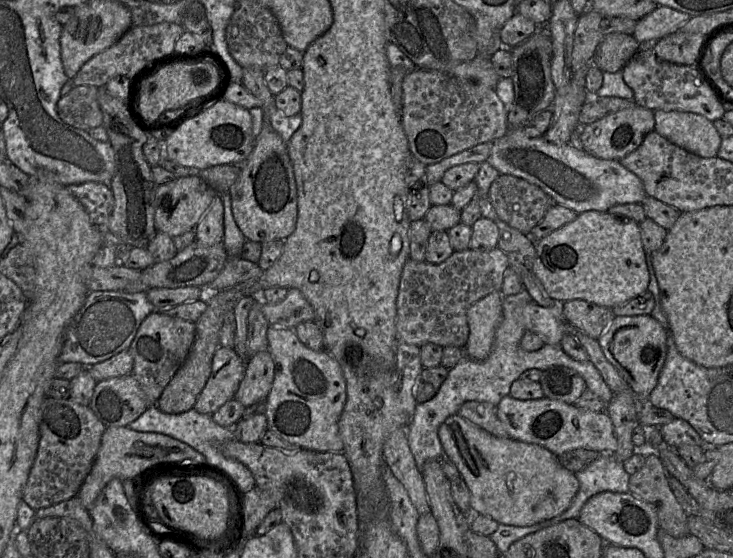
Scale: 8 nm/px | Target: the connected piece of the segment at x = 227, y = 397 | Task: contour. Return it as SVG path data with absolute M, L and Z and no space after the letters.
M219 346L212 360L211 375L197 398L195 410L213 415L221 406L234 399L245 375L245 362L233 348Z

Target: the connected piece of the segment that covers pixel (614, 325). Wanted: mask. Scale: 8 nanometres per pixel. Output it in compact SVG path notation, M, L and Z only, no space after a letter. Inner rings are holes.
M651 315L616 316L597 342L606 360L642 401L657 384L667 355L668 332Z

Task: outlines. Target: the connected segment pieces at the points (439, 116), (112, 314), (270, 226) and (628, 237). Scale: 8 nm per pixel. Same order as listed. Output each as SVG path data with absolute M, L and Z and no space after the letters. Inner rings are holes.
M415 68L402 82L401 119L410 153L425 165L437 164L478 144L494 142L509 131L507 109L495 90L444 71Z
M90 291L83 306L65 328L60 363L75 362L90 367L129 350L141 323L154 308L146 292Z
M243 68L241 85L263 104L263 128L256 138L241 171L229 188L233 218L247 240L263 243L272 240L285 240L293 233L297 221L297 186L287 143L274 131L269 116L278 110L274 95L270 92L259 69Z
M586 211L569 224L535 243L534 273L548 295L557 301L585 300L598 306L615 308L648 291L650 281L639 223L615 217L608 211Z

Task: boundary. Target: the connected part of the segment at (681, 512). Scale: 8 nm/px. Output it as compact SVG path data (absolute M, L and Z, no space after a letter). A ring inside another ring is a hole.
M651 453L646 455L643 467L630 475L629 491L656 507L659 528L673 537L683 537L688 533L689 511L676 500L668 479L661 459Z

